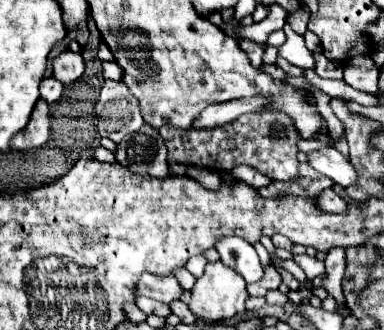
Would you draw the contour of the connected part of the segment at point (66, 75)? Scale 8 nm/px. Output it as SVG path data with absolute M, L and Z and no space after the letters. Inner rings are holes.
M64 51L54 59L52 67L54 67L54 79L56 81L60 81L62 85L72 85L84 73L84 59L80 53Z

